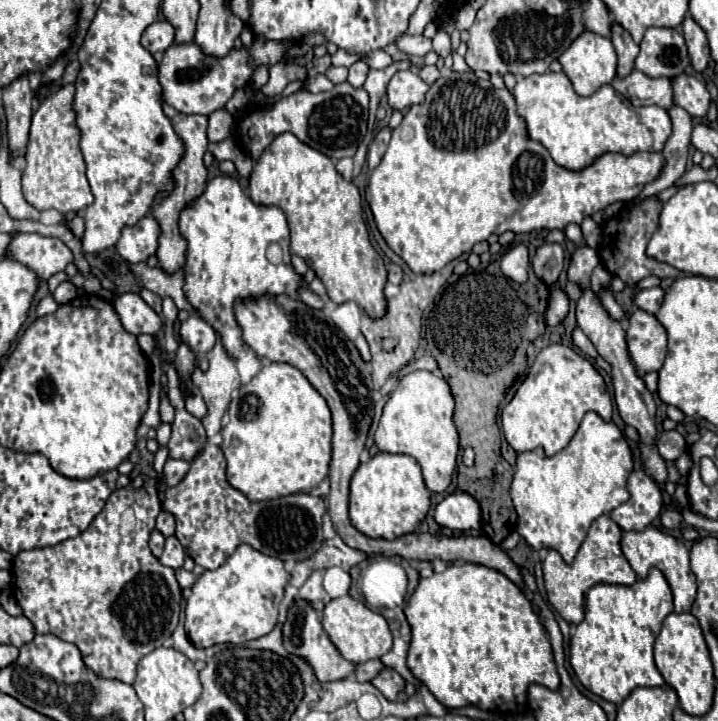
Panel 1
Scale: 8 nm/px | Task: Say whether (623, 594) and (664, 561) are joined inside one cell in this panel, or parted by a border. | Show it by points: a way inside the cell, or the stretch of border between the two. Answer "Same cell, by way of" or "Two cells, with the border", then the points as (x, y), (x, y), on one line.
Two cells, with the border (638, 578), (645, 579), (650, 568), (657, 567), (663, 573), (671, 588), (674, 599), (674, 612)

